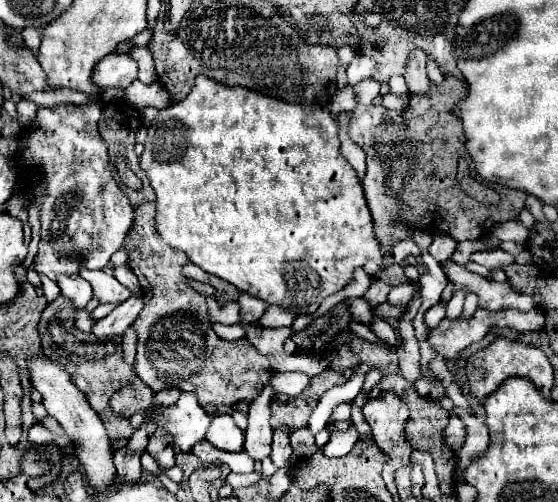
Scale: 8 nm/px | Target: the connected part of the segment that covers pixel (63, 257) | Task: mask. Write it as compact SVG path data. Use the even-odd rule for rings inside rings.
M92 102L88 106L62 104L52 108L38 108L38 116L30 126L30 138L20 140L20 152L16 156L16 162L22 168L40 168L42 178L46 180L46 198L40 208L42 240L34 258L34 270L46 274L52 280L56 280L56 276L60 274L76 274L82 260L86 260L86 268L90 270L104 268L110 256L122 248L122 242L132 226L132 206L110 172L108 150L98 136L100 114L102 108L98 102Z

